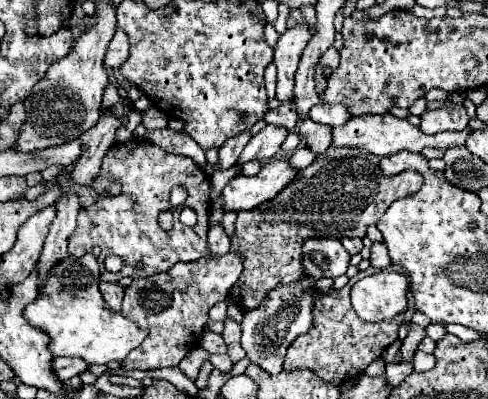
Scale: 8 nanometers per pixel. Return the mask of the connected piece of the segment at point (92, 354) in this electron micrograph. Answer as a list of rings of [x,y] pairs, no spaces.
[[[85,254],[81,260],[69,256],[55,266],[51,278],[41,288],[39,298],[25,308],[23,316],[27,322],[51,336],[49,350],[53,356],[77,356],[89,364],[109,364],[123,360],[145,340],[147,332],[139,330],[139,326],[121,312],[113,312],[97,286],[99,266],[95,254]]]

